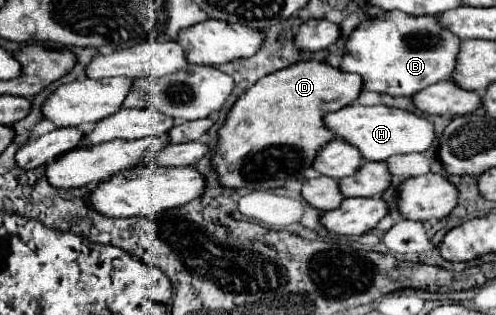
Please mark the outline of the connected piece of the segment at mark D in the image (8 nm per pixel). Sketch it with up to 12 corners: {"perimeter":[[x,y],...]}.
{"perimeter":[[318,60],[260,78],[218,132],[226,188],[304,176],[360,74]]}

